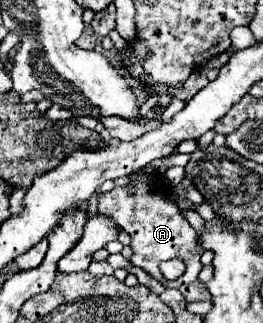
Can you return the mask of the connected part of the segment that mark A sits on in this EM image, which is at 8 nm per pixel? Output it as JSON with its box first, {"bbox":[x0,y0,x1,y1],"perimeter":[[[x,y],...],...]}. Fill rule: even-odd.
{"bbox":[99,175,211,301],"perimeter":[[[137,175],[129,185],[125,187],[115,187],[109,193],[103,193],[99,197],[99,213],[115,219],[115,223],[129,233],[131,237],[131,249],[133,257],[131,263],[145,273],[149,273],[153,279],[157,279],[161,285],[173,287],[183,293],[183,297],[191,301],[209,301],[211,295],[207,293],[207,287],[197,279],[199,271],[203,269],[201,265],[201,255],[203,249],[199,245],[199,235],[197,231],[187,223],[187,219],[181,215],[179,207],[173,205],[169,199],[169,187],[153,175]],[[173,257],[181,257],[187,265],[187,271],[181,279],[177,281],[167,281],[163,279],[159,271],[161,261],[169,261]]]}

